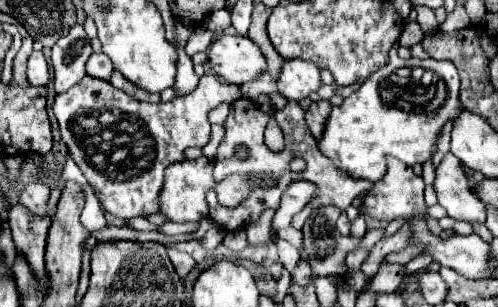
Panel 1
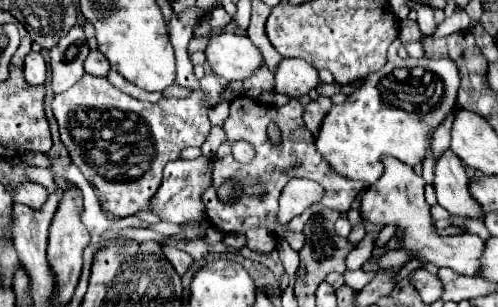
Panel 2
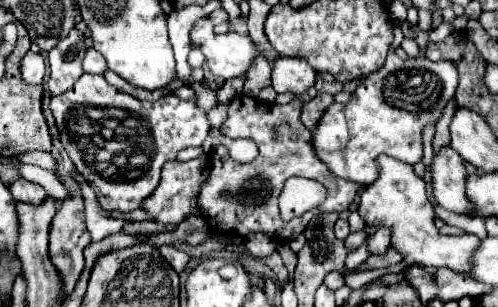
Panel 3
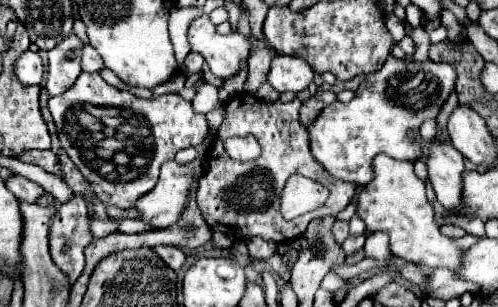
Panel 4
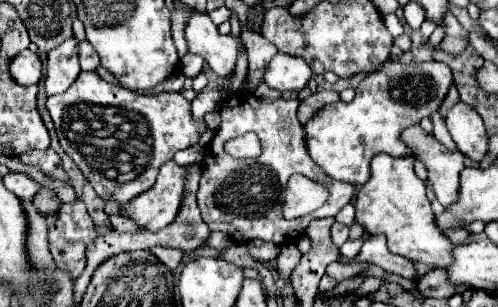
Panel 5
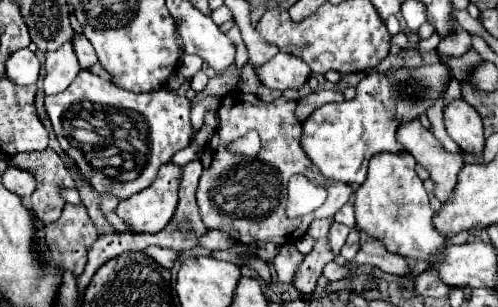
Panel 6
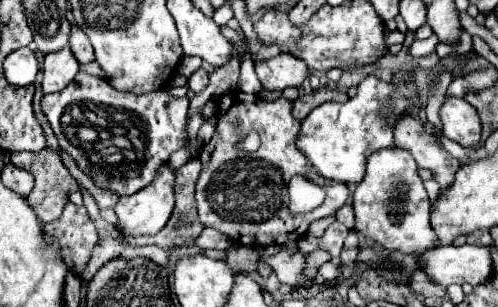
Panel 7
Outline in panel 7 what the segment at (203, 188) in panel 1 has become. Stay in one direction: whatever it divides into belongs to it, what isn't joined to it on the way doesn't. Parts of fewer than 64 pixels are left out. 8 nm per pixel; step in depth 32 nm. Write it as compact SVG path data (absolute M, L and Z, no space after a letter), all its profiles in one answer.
M168 164L160 166L158 176L154 178L154 182L150 186L146 186L144 190L132 194L132 196L124 196L118 200L114 212L120 220L120 232L122 234L130 234L130 236L140 236L140 234L158 234L174 208L174 182L176 182L176 170L172 170Z

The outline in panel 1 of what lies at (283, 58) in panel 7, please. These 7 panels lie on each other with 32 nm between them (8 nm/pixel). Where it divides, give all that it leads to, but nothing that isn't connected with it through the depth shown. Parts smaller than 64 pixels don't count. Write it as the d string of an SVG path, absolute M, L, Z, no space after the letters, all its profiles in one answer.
M286 60L278 80L278 90L288 100L304 100L322 86L320 70L316 64L306 60Z

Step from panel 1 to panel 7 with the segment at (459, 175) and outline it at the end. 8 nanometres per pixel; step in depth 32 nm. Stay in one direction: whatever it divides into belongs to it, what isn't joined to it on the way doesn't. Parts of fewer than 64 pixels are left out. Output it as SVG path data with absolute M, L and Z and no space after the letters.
M402 116L394 126L394 140L398 148L404 148L414 156L420 168L428 168L434 174L434 180L440 184L438 196L452 186L454 174L462 164L458 158L442 150L436 138L424 130L420 120Z

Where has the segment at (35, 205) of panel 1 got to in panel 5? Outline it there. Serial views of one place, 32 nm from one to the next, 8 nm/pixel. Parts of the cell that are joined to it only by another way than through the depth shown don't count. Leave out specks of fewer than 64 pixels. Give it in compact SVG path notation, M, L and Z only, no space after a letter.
M10 172L4 176L4 186L16 194L20 200L32 200L32 196L36 196L36 192L40 190L40 184L30 180L26 174L18 174L18 172Z

